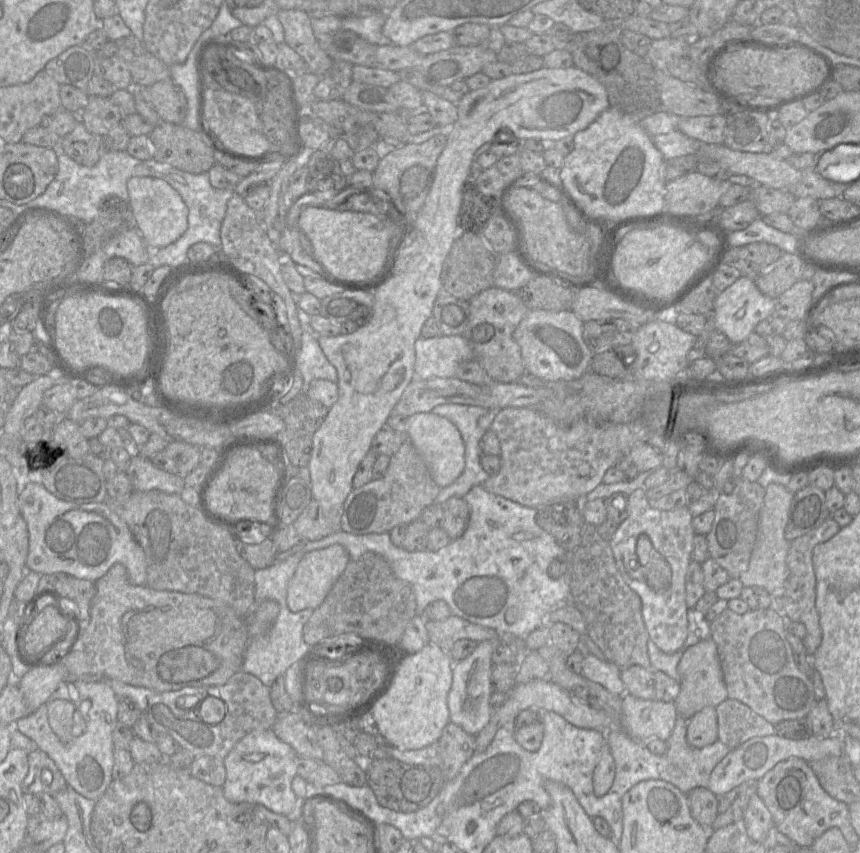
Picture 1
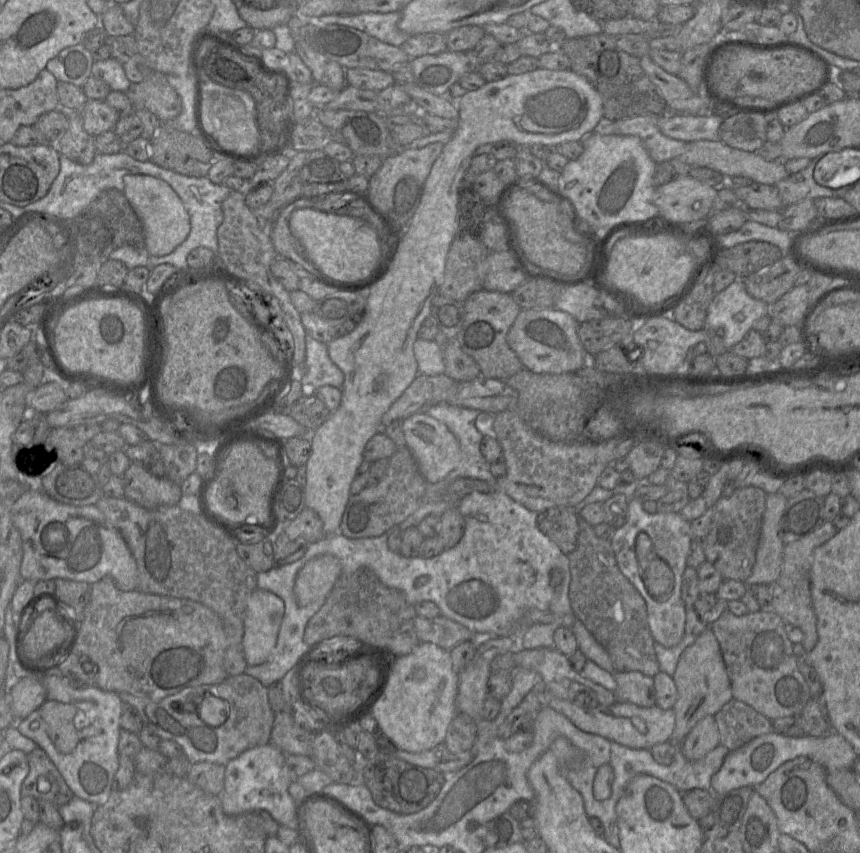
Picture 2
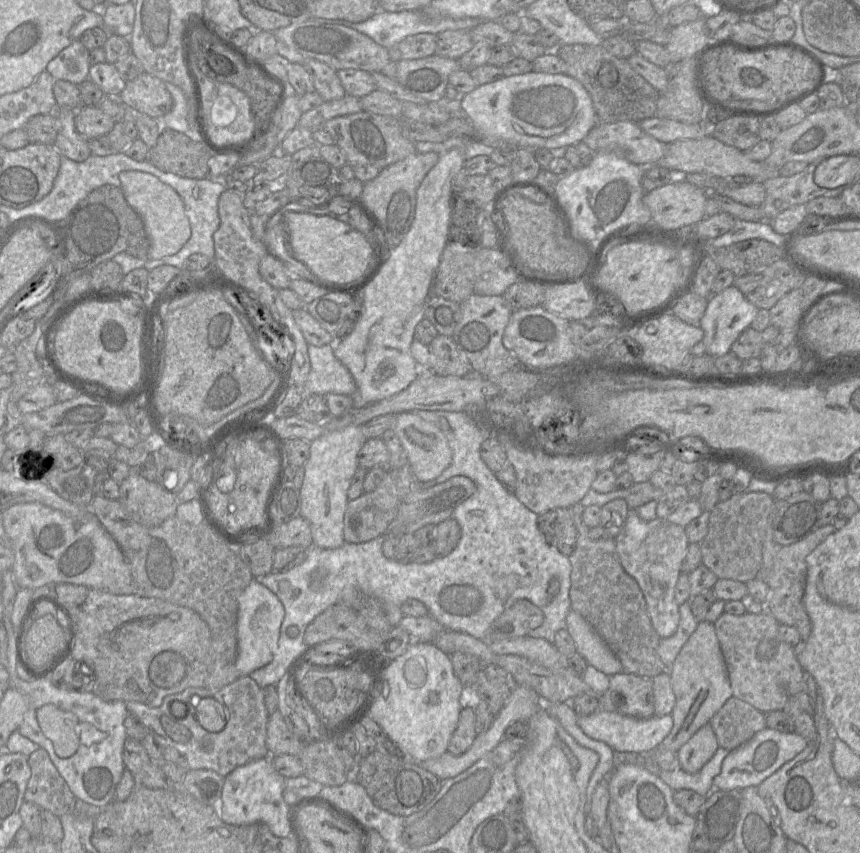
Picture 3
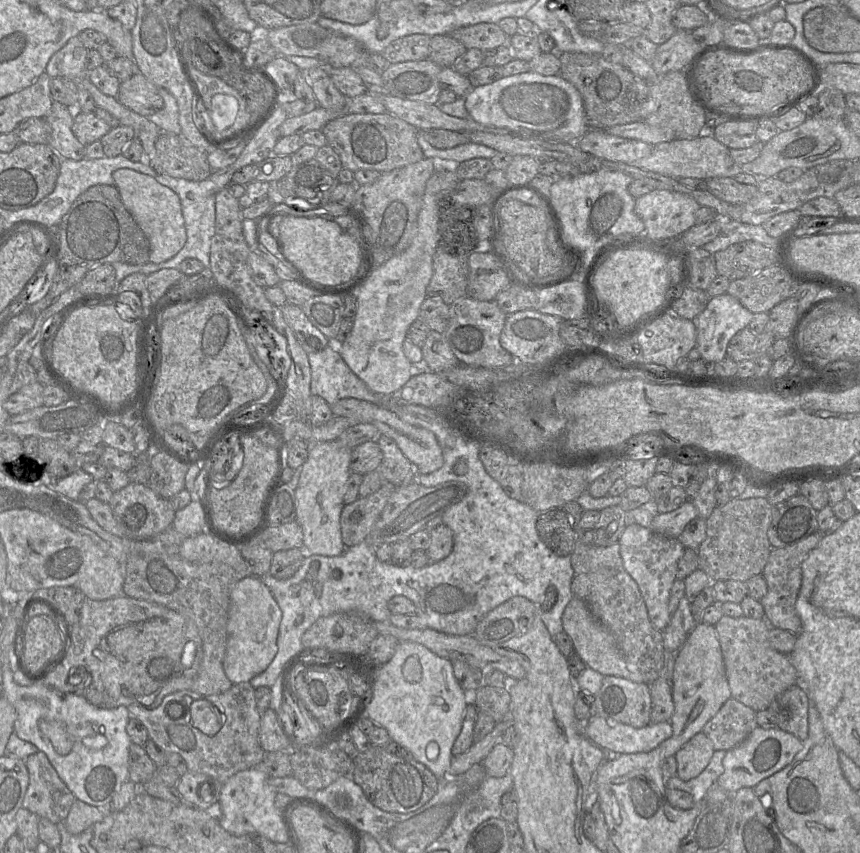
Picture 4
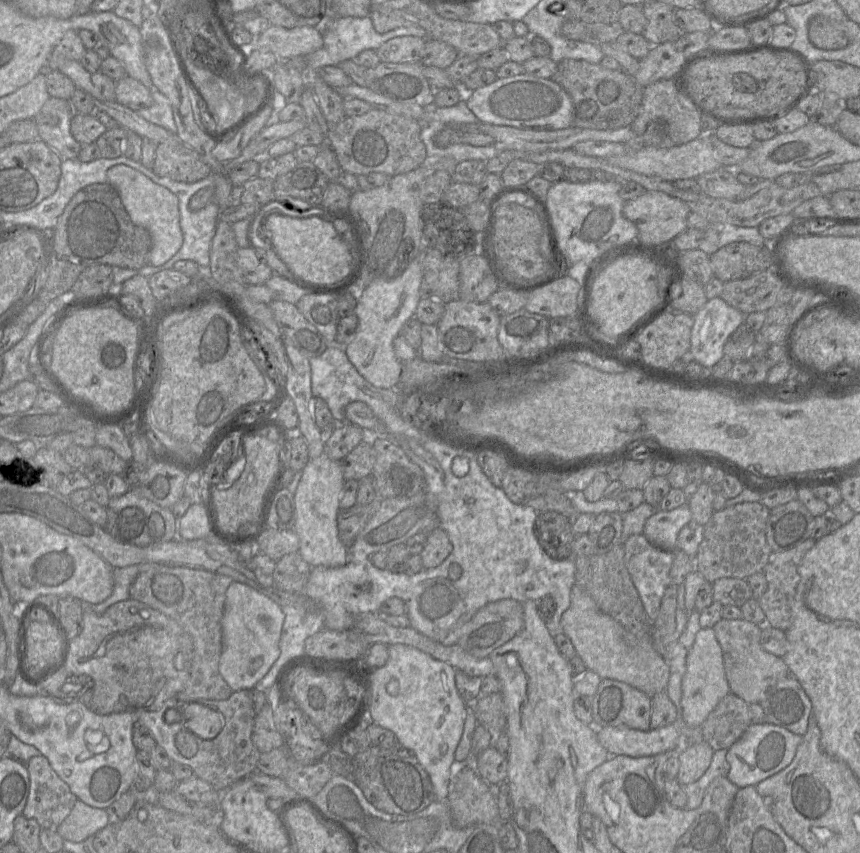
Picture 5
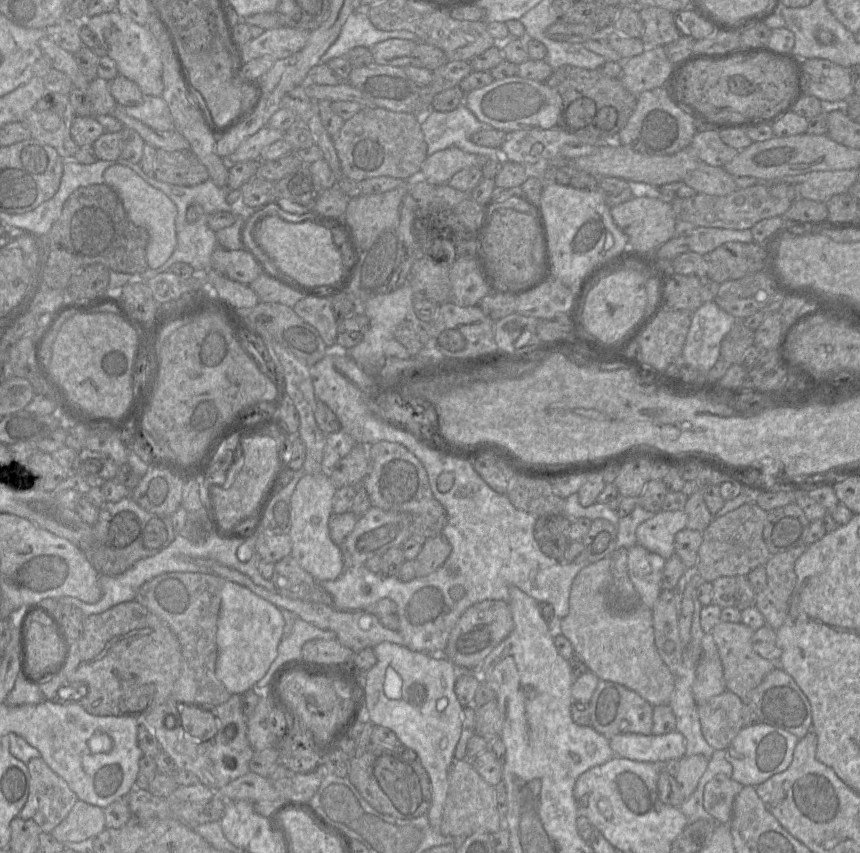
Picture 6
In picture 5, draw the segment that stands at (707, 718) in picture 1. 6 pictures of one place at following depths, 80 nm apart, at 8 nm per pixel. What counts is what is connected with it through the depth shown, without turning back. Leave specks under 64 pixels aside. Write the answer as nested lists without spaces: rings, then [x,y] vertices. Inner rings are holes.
[[[705,741],[693,743],[679,755],[679,771],[676,780],[680,785],[697,781],[709,768],[714,750]]]

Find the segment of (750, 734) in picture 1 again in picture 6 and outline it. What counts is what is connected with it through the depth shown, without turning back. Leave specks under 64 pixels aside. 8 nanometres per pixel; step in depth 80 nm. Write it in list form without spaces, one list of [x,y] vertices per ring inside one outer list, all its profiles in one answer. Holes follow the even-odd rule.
[[[729,690],[697,705],[703,737],[714,750],[725,750],[744,727],[742,707],[743,701]]]

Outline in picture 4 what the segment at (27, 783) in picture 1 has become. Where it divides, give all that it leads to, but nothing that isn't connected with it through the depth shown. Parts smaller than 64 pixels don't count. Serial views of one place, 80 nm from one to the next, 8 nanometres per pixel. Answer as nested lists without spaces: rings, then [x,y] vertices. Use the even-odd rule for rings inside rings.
[[[38,751],[25,759],[29,783],[22,807],[58,824],[64,821],[76,799],[47,755]]]

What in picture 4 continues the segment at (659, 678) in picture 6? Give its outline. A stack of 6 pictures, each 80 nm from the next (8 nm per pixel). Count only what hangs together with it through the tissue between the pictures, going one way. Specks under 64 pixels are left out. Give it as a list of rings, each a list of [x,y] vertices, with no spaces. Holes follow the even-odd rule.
[[[573,596],[562,615],[563,631],[571,638],[574,651],[580,656],[587,667],[605,676],[618,676],[636,683],[650,684],[662,676],[662,673],[641,673],[640,670],[628,662],[619,649],[610,631],[598,621],[590,612],[587,605]]]

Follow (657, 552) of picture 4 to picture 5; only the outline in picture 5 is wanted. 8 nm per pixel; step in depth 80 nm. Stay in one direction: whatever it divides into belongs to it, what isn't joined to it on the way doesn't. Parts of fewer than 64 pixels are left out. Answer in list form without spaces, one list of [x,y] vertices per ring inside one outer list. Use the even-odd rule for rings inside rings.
[[[643,534],[631,535],[623,545],[625,566],[638,591],[644,610],[650,622],[653,623],[659,614],[665,590],[670,585],[669,573],[674,560],[674,551],[665,551],[654,546]]]

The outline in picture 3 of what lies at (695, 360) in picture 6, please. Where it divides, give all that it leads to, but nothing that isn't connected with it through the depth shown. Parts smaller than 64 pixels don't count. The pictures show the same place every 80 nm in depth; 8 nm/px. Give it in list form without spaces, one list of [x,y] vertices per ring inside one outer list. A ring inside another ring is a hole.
[[[734,285],[711,294],[699,324],[704,331],[706,353],[719,357],[730,352],[733,342],[750,327],[759,310]]]

